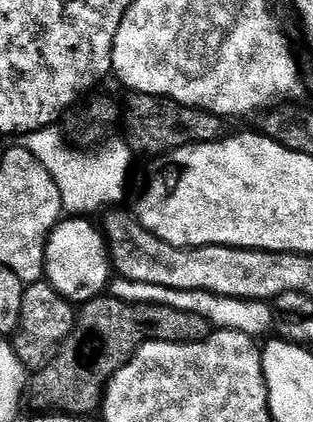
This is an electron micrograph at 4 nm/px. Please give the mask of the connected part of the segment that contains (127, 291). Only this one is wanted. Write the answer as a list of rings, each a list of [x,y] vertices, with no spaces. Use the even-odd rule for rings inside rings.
[[[115,279],[108,289],[109,295],[115,300],[122,300],[125,304],[155,304],[161,308],[171,308],[177,312],[196,312],[204,316],[211,326],[227,332],[243,332],[255,338],[267,335],[266,331],[274,324],[274,312],[265,300],[237,300],[211,292],[200,290],[172,290],[168,286],[152,286],[124,280]]]

